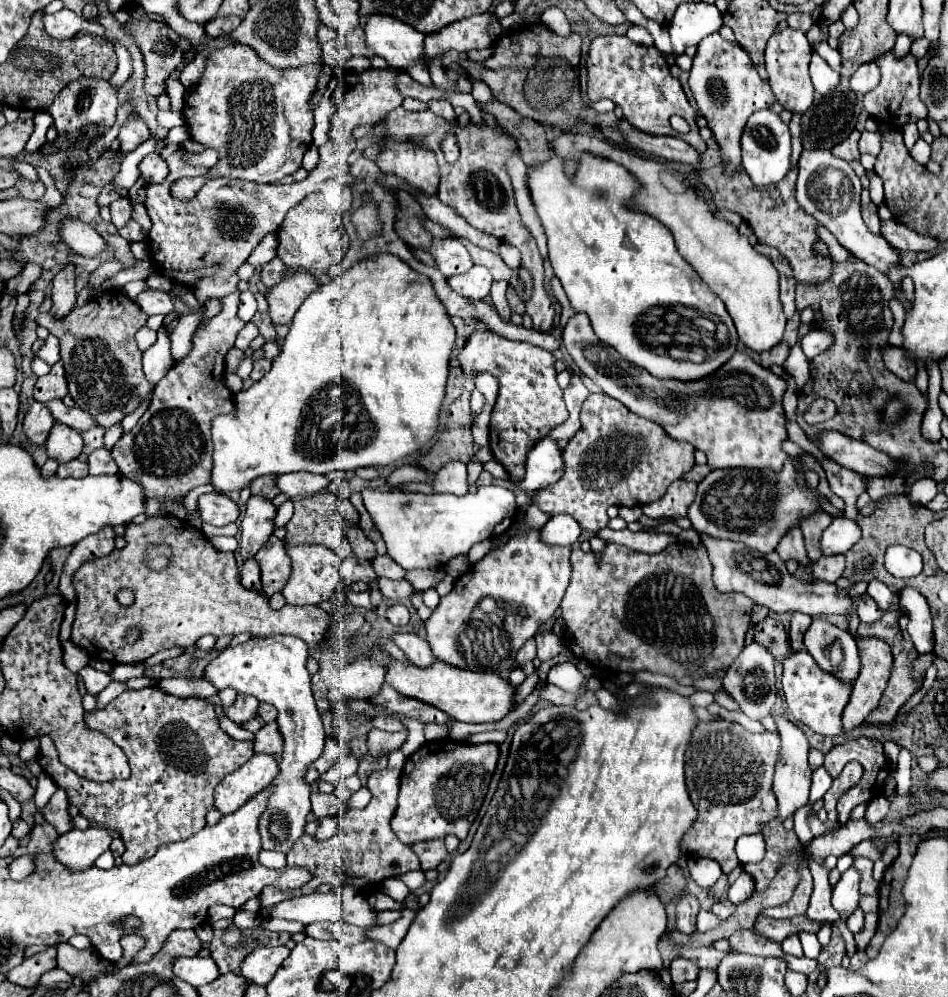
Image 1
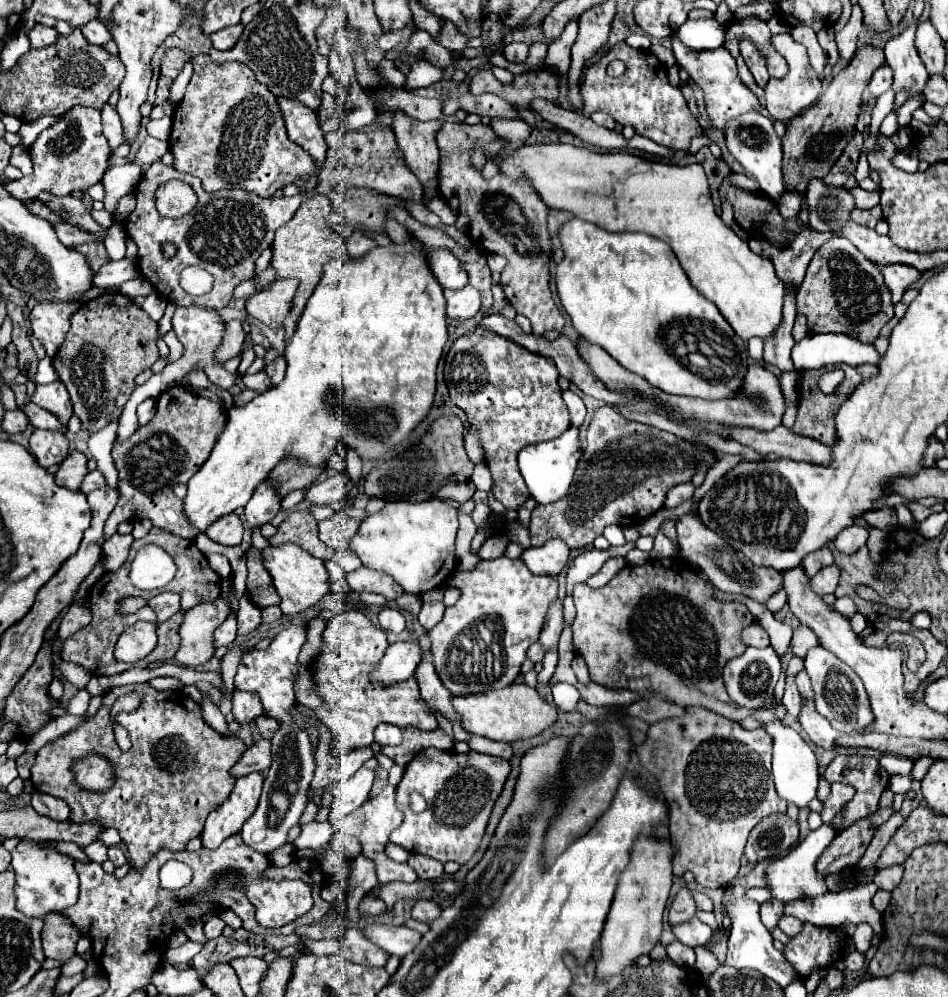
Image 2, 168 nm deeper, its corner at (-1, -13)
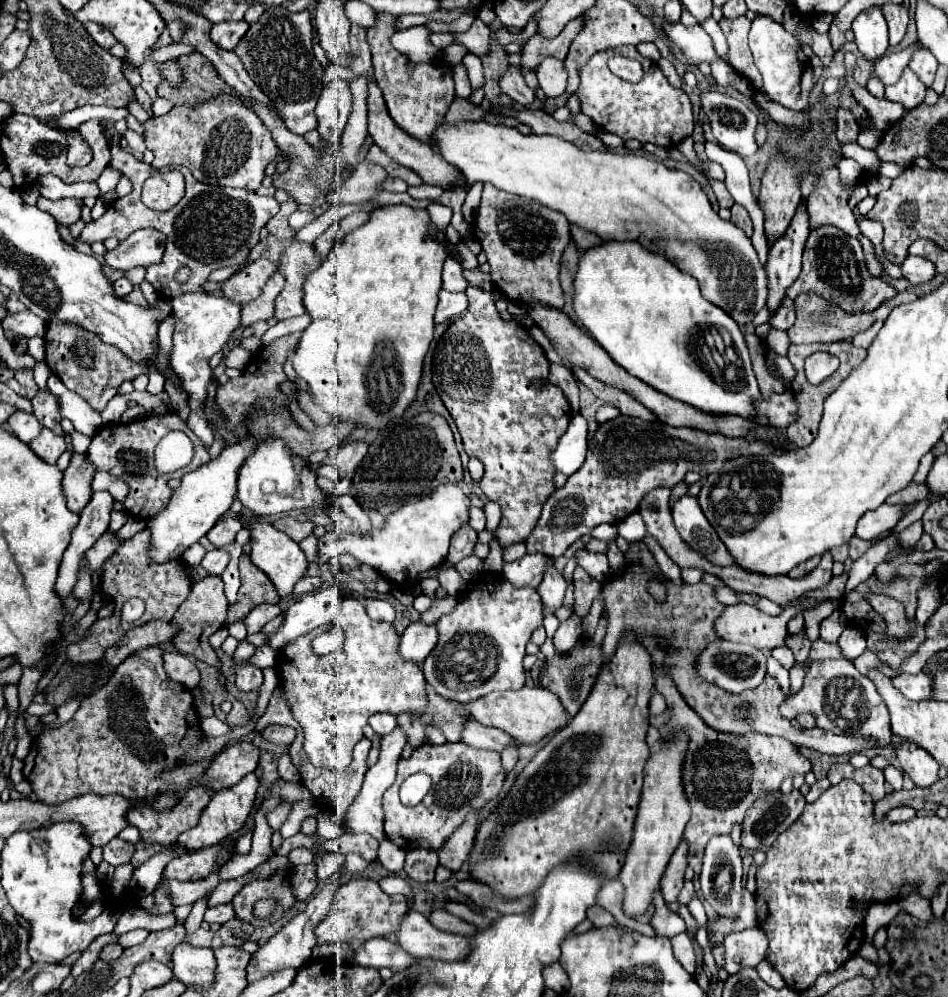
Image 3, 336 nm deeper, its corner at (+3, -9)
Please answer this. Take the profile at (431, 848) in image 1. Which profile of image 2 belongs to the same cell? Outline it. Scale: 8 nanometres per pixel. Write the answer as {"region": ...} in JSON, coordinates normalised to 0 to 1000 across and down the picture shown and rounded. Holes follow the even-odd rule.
{"region":[[[434,857],[431,865],[429,865],[442,883],[463,883],[467,879],[467,867],[463,863],[455,863],[446,857]]]}

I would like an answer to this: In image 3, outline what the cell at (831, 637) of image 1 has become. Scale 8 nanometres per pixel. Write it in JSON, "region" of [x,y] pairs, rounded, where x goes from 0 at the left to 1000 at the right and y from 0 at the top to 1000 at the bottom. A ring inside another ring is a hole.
{"region":[[[866,662],[855,664],[847,682],[847,690],[822,708],[826,720],[836,722],[843,714],[860,718],[860,728],[879,736],[908,736],[925,740],[927,748],[940,744],[940,730],[936,710],[927,700],[919,682],[915,682],[896,662]]]}

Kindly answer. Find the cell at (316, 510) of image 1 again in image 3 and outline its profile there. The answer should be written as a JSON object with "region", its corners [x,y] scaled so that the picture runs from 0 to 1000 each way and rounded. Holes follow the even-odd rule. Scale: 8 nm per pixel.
{"region":[[[309,516],[294,518],[294,520],[288,524],[288,528],[290,528],[292,532],[301,534],[301,536],[303,536],[305,540],[309,540],[311,544],[318,544],[320,540],[328,538],[330,532],[332,532],[332,526],[330,526],[328,522],[324,522],[324,524],[315,524]]]}

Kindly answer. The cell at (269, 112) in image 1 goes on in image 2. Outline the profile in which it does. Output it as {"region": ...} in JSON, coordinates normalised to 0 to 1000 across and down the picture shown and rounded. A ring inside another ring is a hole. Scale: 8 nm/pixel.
{"region":[[[210,54],[201,60],[204,76],[197,86],[193,102],[182,112],[182,128],[178,136],[178,152],[182,154],[182,169],[199,173],[214,183],[218,193],[235,189],[254,189],[273,197],[286,199],[294,189],[324,179],[330,171],[330,158],[303,138],[296,112],[290,96],[269,80],[269,74],[254,62],[229,64],[218,54]]]}

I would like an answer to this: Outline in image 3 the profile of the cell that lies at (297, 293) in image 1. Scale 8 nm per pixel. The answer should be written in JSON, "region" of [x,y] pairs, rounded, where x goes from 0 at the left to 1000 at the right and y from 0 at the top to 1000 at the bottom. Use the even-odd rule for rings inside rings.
{"region":[[[269,261],[261,265],[261,269],[248,273],[242,281],[235,283],[235,295],[250,303],[250,305],[261,305],[267,303],[275,297],[282,281],[290,275],[292,267],[284,261]]]}

